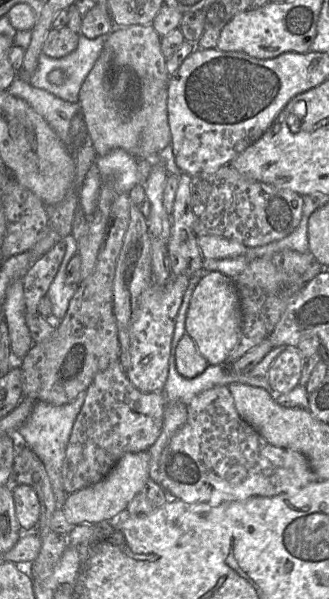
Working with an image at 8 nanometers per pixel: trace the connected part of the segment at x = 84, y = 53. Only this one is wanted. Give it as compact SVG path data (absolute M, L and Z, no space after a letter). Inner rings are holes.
M82 34L77 48L62 58L51 58L43 52L38 57L38 67L31 76L17 74L30 85L46 90L58 98L68 102L79 102L81 86L99 58L106 36L89 39ZM54 69L64 73L61 84L50 83L47 76Z

